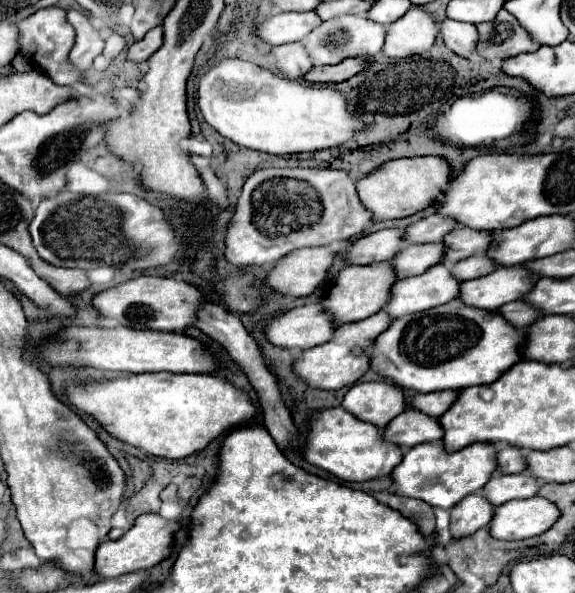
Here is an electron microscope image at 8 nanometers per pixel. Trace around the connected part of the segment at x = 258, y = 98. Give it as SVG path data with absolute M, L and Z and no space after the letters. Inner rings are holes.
M222 59L200 77L198 107L206 123L222 137L272 155L336 147L364 127L354 119L354 109L342 93L330 87L312 87L304 81L284 79L242 59Z

